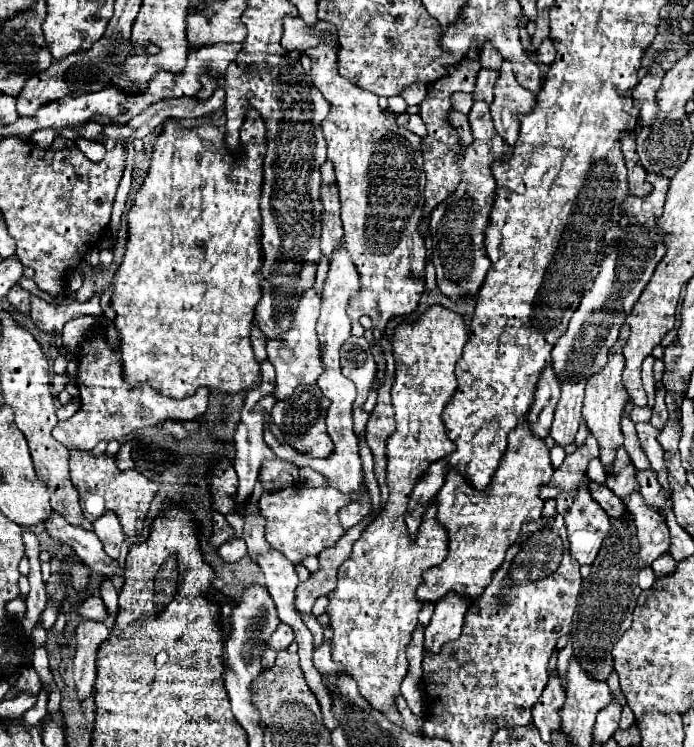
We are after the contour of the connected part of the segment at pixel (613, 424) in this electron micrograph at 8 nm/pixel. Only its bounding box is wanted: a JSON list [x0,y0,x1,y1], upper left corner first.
[583,344,629,470]

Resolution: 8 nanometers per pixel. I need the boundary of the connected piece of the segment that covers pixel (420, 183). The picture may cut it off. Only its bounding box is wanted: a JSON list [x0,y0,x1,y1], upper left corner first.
[305,32,425,330]

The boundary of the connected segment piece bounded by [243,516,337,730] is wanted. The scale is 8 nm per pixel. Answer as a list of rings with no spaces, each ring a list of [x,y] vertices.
[[[249,516],[245,518],[245,532],[243,532],[243,540],[247,542],[247,552],[249,556],[259,564],[259,568],[263,570],[265,574],[265,584],[267,584],[267,590],[269,594],[273,596],[275,600],[275,606],[277,606],[277,612],[279,612],[279,618],[281,622],[289,624],[293,630],[295,630],[295,642],[299,644],[299,658],[301,658],[301,668],[305,672],[305,680],[309,684],[309,688],[315,692],[319,704],[321,704],[321,712],[323,712],[323,722],[327,726],[327,730],[333,730],[337,726],[333,714],[331,714],[331,698],[329,698],[329,690],[325,688],[325,684],[321,682],[321,674],[317,672],[317,668],[313,666],[311,662],[311,654],[313,654],[313,634],[309,632],[309,628],[305,626],[299,610],[295,608],[295,588],[299,584],[299,578],[297,578],[297,572],[295,572],[295,564],[289,564],[289,560],[285,560],[285,556],[281,556],[281,552],[269,548],[269,542],[265,540],[265,520],[261,516]]]

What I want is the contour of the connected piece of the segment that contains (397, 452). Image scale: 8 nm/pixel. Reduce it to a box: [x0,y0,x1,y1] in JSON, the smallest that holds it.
[329,304,469,724]

